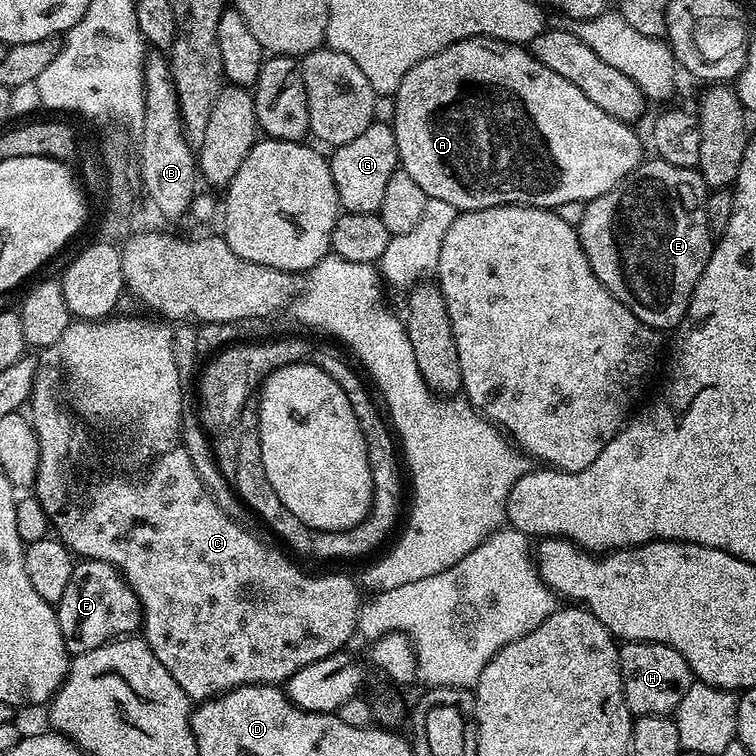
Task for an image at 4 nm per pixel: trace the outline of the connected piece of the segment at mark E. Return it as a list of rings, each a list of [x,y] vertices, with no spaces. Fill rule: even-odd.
[[[648,158],[641,162],[625,180],[618,182],[618,186],[614,186],[606,194],[586,203],[585,213],[578,227],[580,245],[598,278],[598,282],[602,282],[602,286],[606,286],[606,290],[610,290],[610,294],[614,294],[614,298],[618,298],[618,302],[622,302],[622,306],[629,308],[642,323],[648,324],[654,329],[665,330],[664,328],[669,328],[672,330],[682,323],[686,310],[690,306],[690,298],[694,294],[694,286],[698,286],[698,278],[702,278],[702,270],[706,270],[706,262],[714,247],[714,237],[706,222],[706,198],[709,191],[708,185],[705,184],[696,168],[670,166],[670,162],[665,160]]]

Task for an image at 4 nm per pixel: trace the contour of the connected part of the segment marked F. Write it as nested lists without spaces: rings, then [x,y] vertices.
[[[81,559],[73,563],[70,582],[54,607],[62,642],[72,656],[133,635],[142,624],[140,599],[118,569],[101,560]]]

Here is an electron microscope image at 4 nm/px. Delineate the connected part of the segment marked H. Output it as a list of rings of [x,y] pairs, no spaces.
[[[649,640],[624,642],[619,645],[619,649],[624,697],[633,717],[667,716],[675,713],[678,702],[682,702],[682,694],[686,694],[690,683],[688,663],[682,654],[670,646]]]

